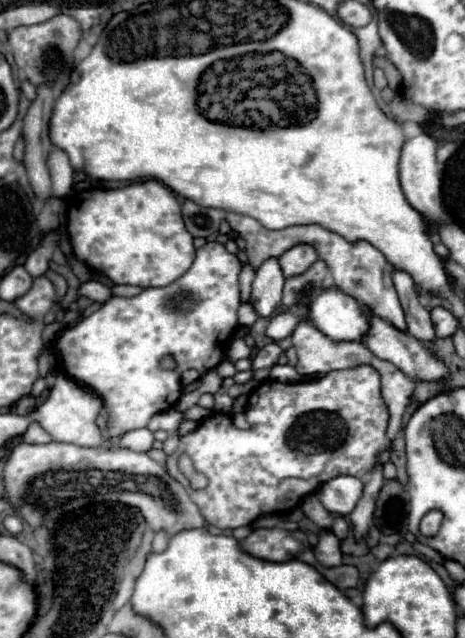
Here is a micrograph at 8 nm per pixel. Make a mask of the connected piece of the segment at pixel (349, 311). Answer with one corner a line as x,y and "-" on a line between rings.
330,287
312,299
308,321
334,341
360,341
368,331
368,313
366,305

